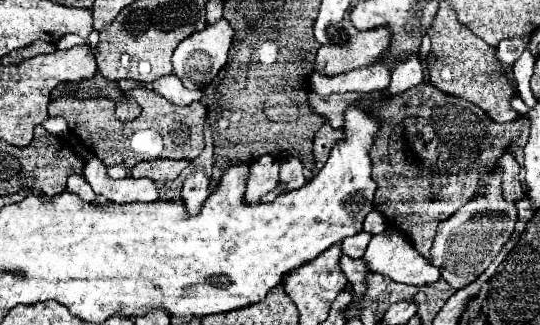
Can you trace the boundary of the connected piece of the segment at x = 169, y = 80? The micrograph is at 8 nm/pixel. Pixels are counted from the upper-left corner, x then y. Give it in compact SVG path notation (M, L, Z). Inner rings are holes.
M167 75L167 77L153 81L151 89L175 105L191 105L193 101L201 101L201 97L203 97L203 93L199 89L191 91L191 89L183 87L179 77L175 77L175 75Z

